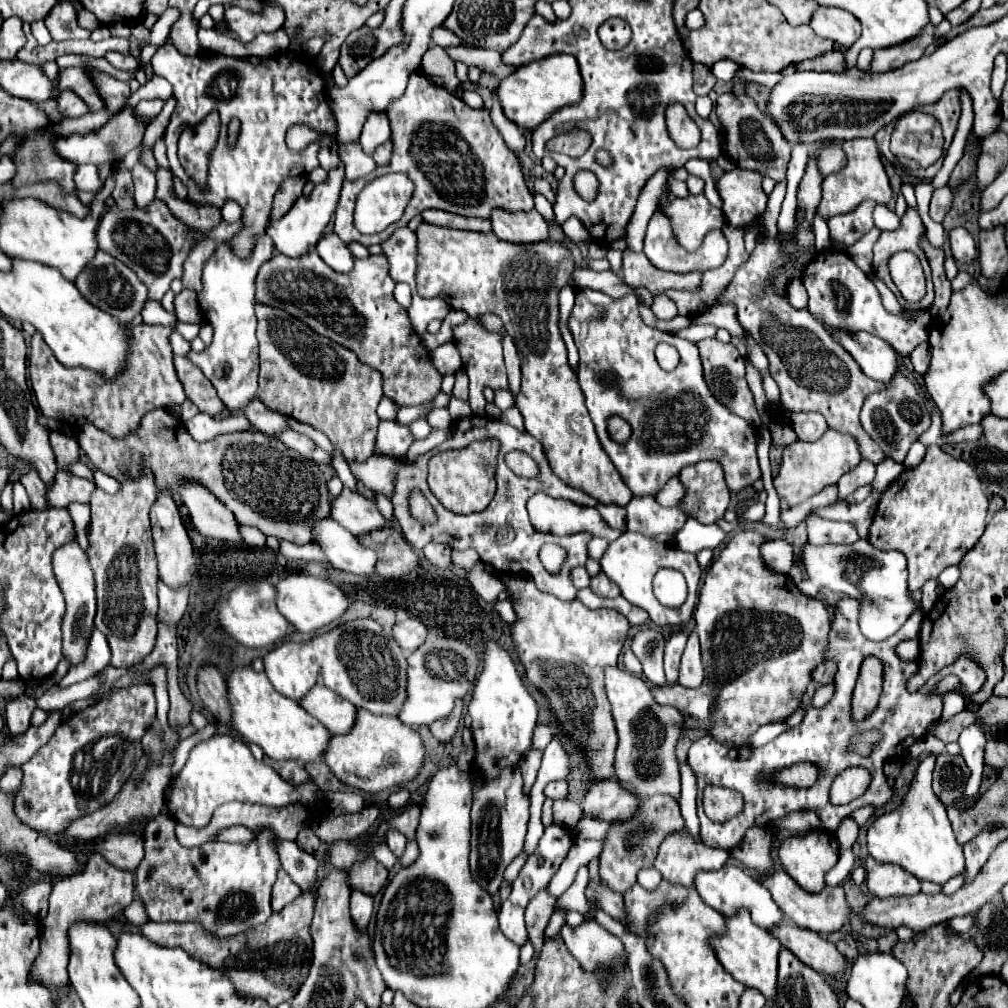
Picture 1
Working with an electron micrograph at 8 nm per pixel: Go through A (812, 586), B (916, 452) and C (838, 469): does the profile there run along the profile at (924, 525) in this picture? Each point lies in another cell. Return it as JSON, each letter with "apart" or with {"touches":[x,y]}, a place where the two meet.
{"A":{"touches":[898,552]},"B":{"touches":[919,462]},"C":"apart"}

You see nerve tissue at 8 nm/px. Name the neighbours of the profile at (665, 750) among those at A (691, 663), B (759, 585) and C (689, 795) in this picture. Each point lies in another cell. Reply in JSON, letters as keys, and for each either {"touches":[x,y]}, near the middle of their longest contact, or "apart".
{"A":"apart","B":{"touches":[669,705]},"C":{"touches":[680,780]}}

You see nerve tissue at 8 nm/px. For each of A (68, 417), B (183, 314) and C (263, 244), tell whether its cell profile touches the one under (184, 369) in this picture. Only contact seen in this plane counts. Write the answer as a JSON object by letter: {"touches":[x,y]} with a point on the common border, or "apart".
{"A":{"touches":[178,377]},"B":"apart","C":{"touches":[209,381]}}

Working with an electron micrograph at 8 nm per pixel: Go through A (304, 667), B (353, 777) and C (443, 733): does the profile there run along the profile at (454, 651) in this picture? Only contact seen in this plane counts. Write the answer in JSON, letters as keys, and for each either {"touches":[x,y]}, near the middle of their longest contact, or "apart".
{"A":{"touches":[405,684]},"B":{"touches":[405,723]},"C":{"touches":[449,712]}}

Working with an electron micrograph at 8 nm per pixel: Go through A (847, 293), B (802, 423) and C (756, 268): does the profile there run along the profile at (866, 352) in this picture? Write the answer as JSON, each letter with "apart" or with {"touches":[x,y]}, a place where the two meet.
{"A":{"touches":[869,333]},"B":"apart","C":{"touches":[853,358]}}

